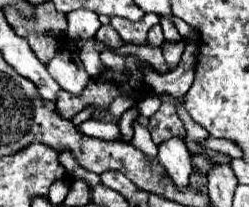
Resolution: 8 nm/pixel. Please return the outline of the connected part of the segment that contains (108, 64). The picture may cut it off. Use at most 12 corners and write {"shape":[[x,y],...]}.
{"shape":[[104,50],[100,59],[107,69],[123,70],[124,56]]}

